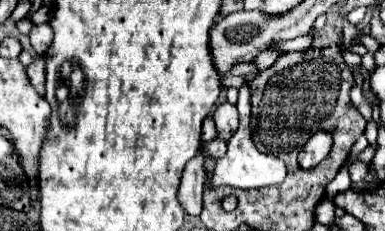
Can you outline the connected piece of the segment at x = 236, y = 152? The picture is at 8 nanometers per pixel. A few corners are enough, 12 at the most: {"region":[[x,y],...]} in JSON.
{"region":[[240,86],[240,126],[211,186],[280,184],[286,166],[252,142],[250,88]]}

